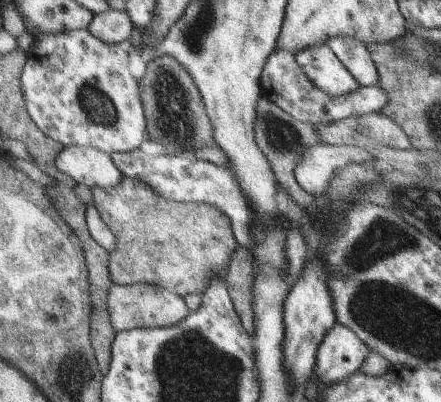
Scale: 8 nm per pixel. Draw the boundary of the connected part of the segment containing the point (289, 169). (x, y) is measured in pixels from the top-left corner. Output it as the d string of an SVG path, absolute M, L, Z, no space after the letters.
M266 96L259 101L259 114L256 115L255 121L255 141L258 143L259 149L266 155L268 163L278 179L281 188L290 195L291 199L306 210L312 205L314 197L304 191L304 187L299 184L295 176L296 163L302 159L302 153L314 145L320 145L318 133L314 126L303 123L292 118L290 114L285 113L274 102L270 101Z

